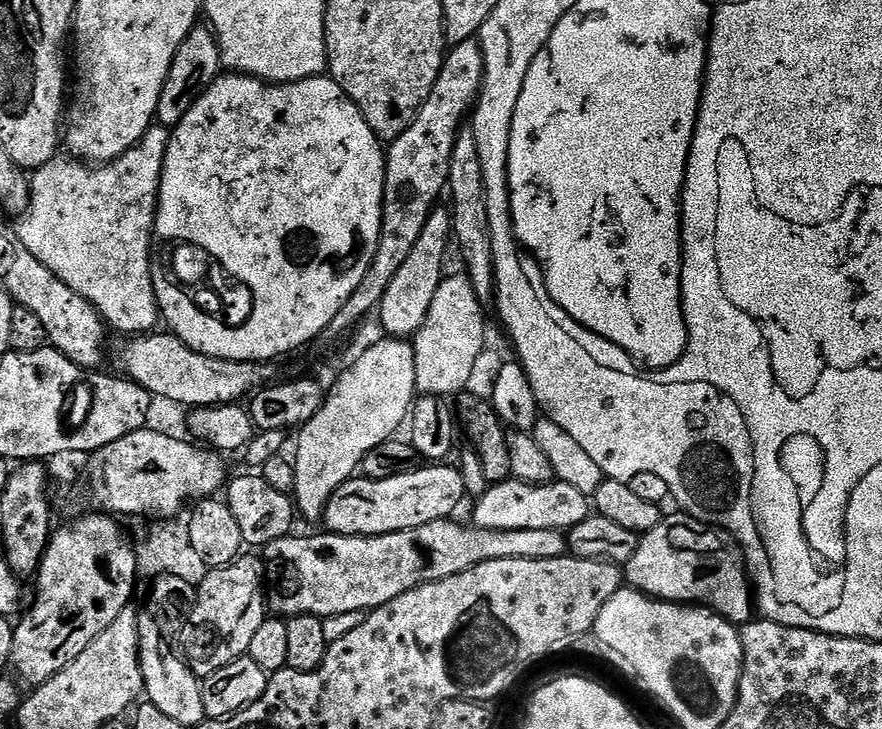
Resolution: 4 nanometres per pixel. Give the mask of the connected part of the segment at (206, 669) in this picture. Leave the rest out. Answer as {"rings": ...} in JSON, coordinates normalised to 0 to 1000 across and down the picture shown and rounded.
{"rings":[[[273,760],[263,774],[236,779],[227,808],[221,808],[211,849],[202,861],[202,893],[221,927],[243,925],[278,898],[293,859],[297,859],[302,848],[302,774],[290,763]]]}

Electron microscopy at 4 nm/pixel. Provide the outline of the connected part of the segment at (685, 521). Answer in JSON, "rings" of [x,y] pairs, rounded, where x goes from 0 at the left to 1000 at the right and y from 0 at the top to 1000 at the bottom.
{"rings":[[[754,706],[741,727],[726,735],[723,754],[719,754],[719,765],[710,775],[710,796],[722,812],[738,818],[741,823],[755,823],[759,829],[793,831],[805,840],[813,840],[820,850],[828,856],[842,859],[854,849],[853,812],[848,808],[850,791],[846,778],[846,763],[833,738],[810,719],[798,719],[786,708]]]}

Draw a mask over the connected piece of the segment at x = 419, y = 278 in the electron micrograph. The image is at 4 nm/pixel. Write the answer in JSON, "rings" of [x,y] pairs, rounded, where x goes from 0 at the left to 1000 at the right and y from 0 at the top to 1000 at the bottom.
{"rings":[[[495,283],[483,299],[483,310],[478,310],[478,321],[474,332],[469,332],[469,343],[465,343],[459,362],[451,369],[431,416],[429,435],[441,462],[471,462],[478,442],[483,442],[483,431],[488,431],[488,420],[492,416],[492,403],[497,403],[497,392],[506,377],[503,355],[508,351],[508,335],[510,337],[512,333],[511,289],[507,284]]]}

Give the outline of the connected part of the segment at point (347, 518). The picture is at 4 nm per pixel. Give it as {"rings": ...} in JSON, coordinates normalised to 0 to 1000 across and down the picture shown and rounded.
{"rings":[[[494,634],[465,650],[432,658],[397,657],[373,683],[365,709],[366,723],[384,735],[432,735],[516,709],[517,695],[528,686],[528,676],[520,641],[510,638]]]}

